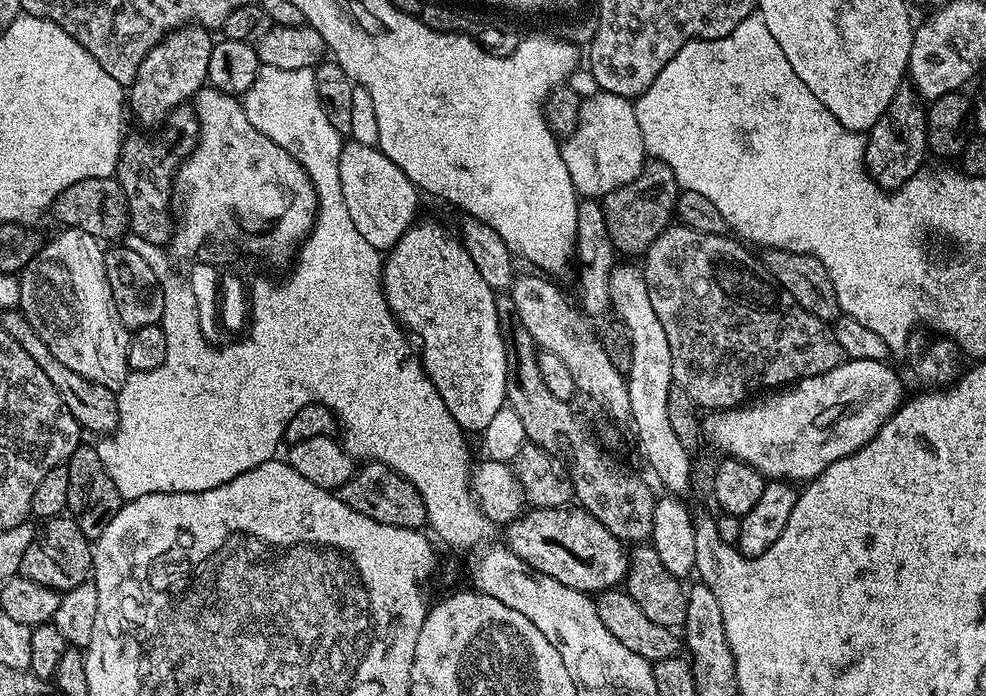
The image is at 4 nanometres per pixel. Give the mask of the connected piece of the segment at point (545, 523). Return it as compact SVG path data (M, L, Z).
M579 506L532 508L507 525L506 532L508 532L507 546L515 556L522 558L535 572L541 572L544 576L562 582L562 586L570 586L585 594L599 594L625 583L629 558L625 545L584 508Z

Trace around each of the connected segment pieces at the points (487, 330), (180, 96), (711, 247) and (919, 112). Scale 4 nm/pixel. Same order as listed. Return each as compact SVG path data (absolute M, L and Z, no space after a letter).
M419 224L408 229L407 234L394 245L383 261L384 297L397 320L415 337L418 344L420 339L424 368L438 394L442 394L446 410L454 414L454 422L458 422L465 433L479 433L490 426L490 418L494 418L494 414L505 407L508 398L506 382L509 350L500 333L497 293L486 286L482 274L478 274L478 266L470 262L470 254L459 239L451 240L446 233L440 232L436 224Z
M185 26L169 32L163 40L160 40L146 54L142 66L138 66L136 81L130 85L130 112L136 115L136 120L146 127L152 128L169 119L172 113L181 107L183 100L191 101L201 88L205 87L208 79L208 67L210 66L210 54L212 53L213 37L205 29L199 26Z
M669 227L657 236L654 243L648 247L648 251L643 253L642 271L650 294L650 302L654 305L654 314L658 314L658 322L662 322L662 330L666 330L666 342L670 342L672 383L675 387L686 390L686 394L690 394L690 398L694 398L697 406L704 410L735 408L765 390L779 390L789 384L795 384L798 380L805 380L818 374L826 374L844 363L846 357L842 346L838 346L835 331L825 321L811 316L789 292L781 290L776 281L758 263L757 257L755 260L743 248L745 245L739 239L736 239L737 241L731 240L731 235L728 234L715 236L714 234L700 232L696 228L679 227Z
M904 86L897 91L894 99L888 103L888 108L872 125L866 136L864 148L864 166L877 185L884 190L903 188L913 176L921 171L920 163L926 157L925 109L920 109L921 101L911 87Z

